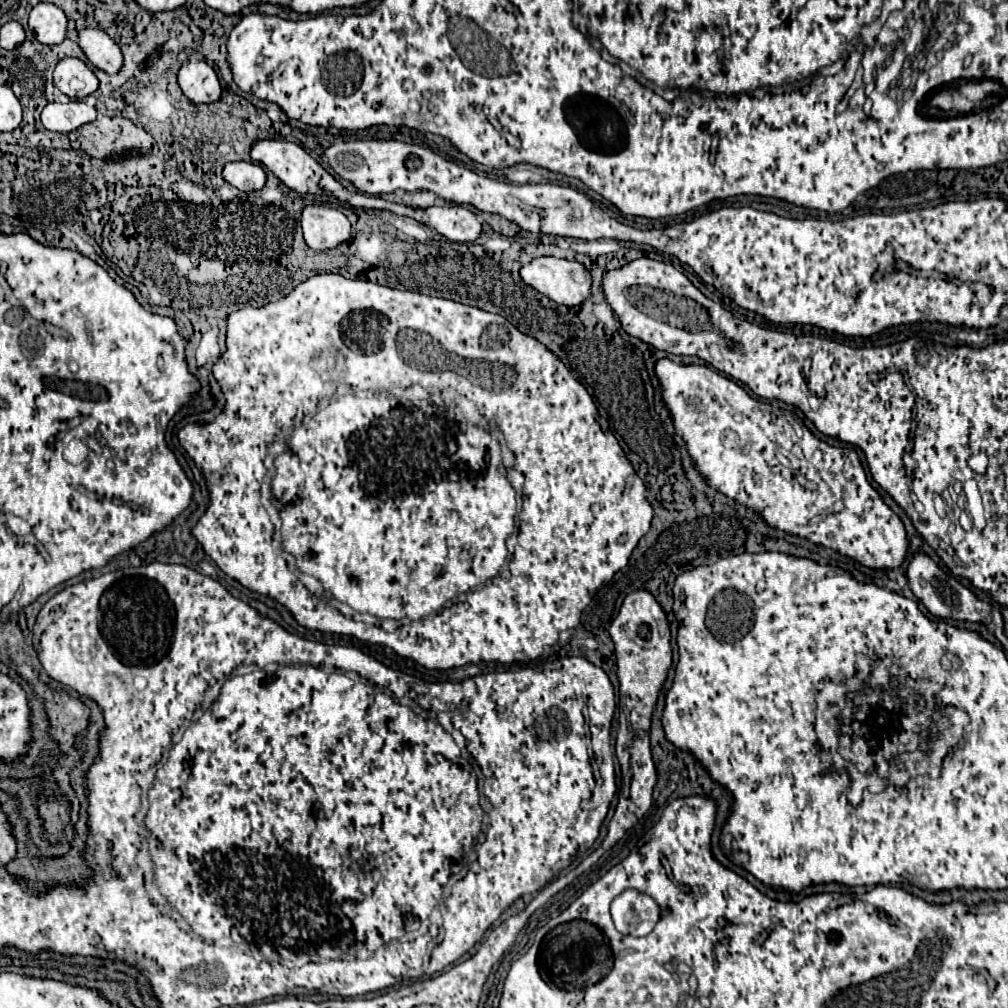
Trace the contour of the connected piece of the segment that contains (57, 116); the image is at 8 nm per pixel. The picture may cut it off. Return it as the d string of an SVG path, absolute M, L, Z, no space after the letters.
M69 101L69 103L47 103L41 111L41 123L49 131L69 133L77 127L95 121L97 111L95 107L87 105L85 101Z

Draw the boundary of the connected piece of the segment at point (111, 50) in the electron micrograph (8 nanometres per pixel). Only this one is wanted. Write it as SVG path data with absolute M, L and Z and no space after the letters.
M101 29L79 31L79 47L87 59L105 73L117 73L123 65L123 53L119 45Z

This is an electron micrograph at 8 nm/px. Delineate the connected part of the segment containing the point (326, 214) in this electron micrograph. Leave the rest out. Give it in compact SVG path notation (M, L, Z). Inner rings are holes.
M309 205L303 209L303 235L313 251L327 251L351 237L351 223L347 217L331 207Z

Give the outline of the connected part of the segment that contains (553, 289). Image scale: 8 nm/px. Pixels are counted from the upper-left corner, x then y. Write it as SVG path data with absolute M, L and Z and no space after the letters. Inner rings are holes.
M537 257L529 261L527 265L523 265L519 269L519 275L523 283L527 283L541 295L547 295L549 299L561 305L581 305L589 297L589 291L591 291L591 275L577 261L567 261L567 259L557 259L557 257Z

